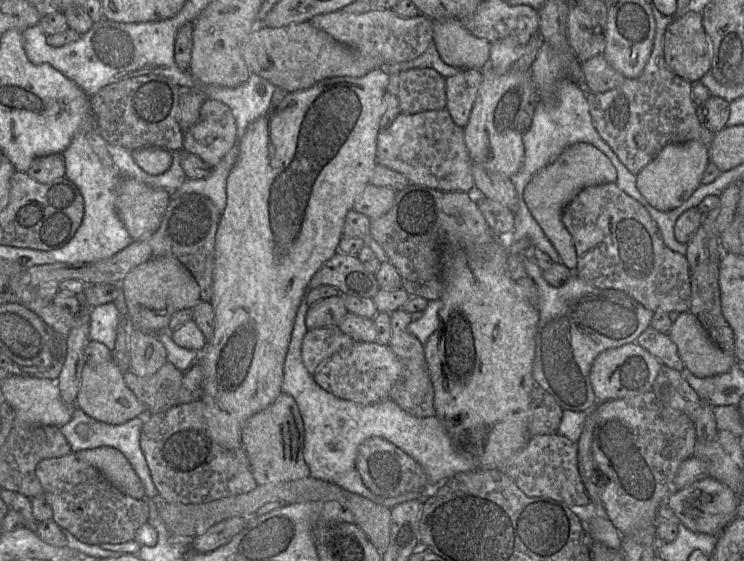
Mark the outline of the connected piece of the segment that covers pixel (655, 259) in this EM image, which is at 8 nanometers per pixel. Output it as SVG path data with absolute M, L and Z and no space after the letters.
M616 183L599 184L583 188L565 205L562 210L561 218L563 224L573 238L576 249L577 266L574 273L583 281L600 289L615 289L625 292L634 300L642 304L645 308L651 310L653 313L665 312L669 314L672 311L676 311L681 314L689 311L691 297L690 266L686 256L670 250L664 244L658 225L652 219L647 209L634 198L630 197L619 189Z

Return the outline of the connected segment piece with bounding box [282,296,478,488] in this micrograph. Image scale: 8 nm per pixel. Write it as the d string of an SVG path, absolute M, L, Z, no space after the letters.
M304 296L295 316L284 362L282 392L294 398L301 414L304 424L303 455L311 477L335 482L343 473L354 468L359 446L373 436L388 440L414 458L425 470L433 488L459 472L478 468L476 458L455 447L436 416L412 416L390 398L374 404L361 405L340 399L322 389L305 368L301 356L303 338L308 331L305 324L308 307Z

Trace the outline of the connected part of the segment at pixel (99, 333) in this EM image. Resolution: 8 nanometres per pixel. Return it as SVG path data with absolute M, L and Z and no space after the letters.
M108 302L88 310L90 340L101 342L113 351L121 321L118 307L115 303Z

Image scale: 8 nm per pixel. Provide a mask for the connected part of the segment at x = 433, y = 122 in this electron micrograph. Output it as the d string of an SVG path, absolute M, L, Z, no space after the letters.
M446 108L415 114L399 113L393 123L381 129L377 137L376 163L403 174L410 184L419 184L441 191L469 192L474 186L473 163L464 140L464 129L454 123Z

